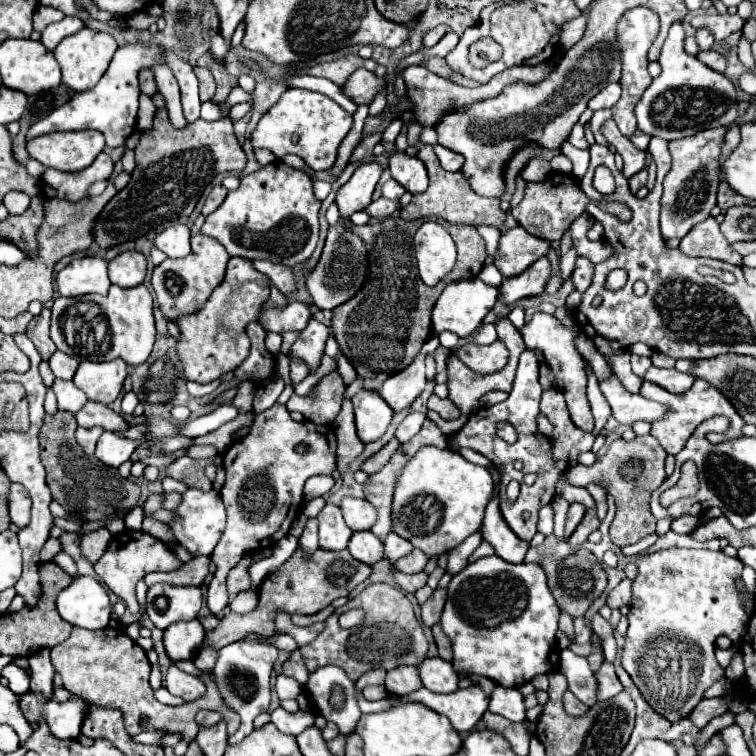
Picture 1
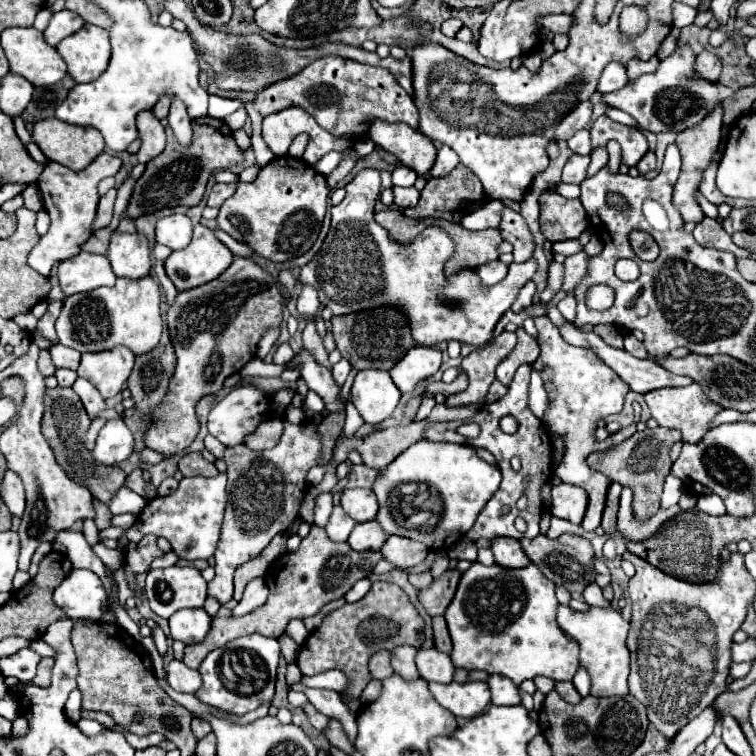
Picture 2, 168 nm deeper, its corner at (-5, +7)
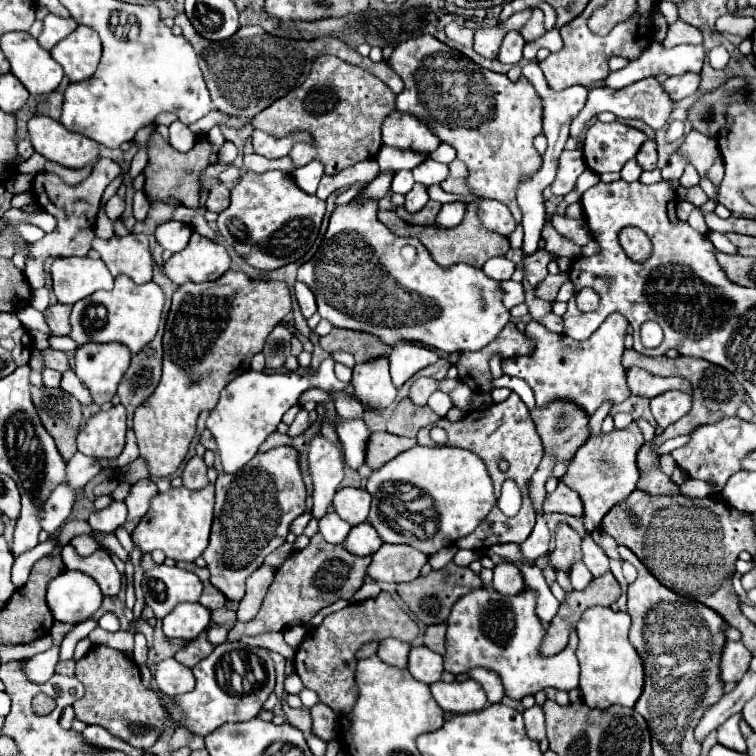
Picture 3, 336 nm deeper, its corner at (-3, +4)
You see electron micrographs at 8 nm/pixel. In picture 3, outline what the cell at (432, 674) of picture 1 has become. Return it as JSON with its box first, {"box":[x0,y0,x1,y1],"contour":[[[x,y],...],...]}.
{"box":[407,646,443,684],"contour":[[[417,646],[417,648],[411,648],[411,652],[407,656],[407,670],[411,672],[411,676],[415,680],[433,684],[433,682],[441,680],[443,658],[437,652],[429,650],[427,646]]]}

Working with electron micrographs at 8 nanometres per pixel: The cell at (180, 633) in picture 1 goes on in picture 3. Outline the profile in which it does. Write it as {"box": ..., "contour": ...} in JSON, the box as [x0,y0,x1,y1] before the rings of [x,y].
{"box":[163,602,211,640],"contour":[[[181,602],[163,618],[163,632],[167,638],[195,640],[211,624],[211,612],[201,604]]]}

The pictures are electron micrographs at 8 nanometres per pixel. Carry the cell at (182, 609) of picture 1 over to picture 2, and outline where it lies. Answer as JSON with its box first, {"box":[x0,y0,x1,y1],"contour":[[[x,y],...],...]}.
{"box":[145,567,207,619],"contour":[[[167,567],[147,573],[145,595],[153,613],[169,619],[185,607],[203,607],[207,599],[207,581],[193,567]]]}

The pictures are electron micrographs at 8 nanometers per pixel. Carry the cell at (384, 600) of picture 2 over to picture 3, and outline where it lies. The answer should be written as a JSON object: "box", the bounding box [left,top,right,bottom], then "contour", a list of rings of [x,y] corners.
{"box":[295,592,419,714],"contour":[[[381,592],[377,598],[365,602],[351,602],[347,608],[327,616],[323,624],[309,632],[309,636],[295,650],[295,672],[299,674],[305,688],[317,692],[319,700],[335,710],[335,714],[347,714],[355,700],[355,652],[371,640],[383,638],[399,638],[405,642],[413,642],[419,634],[417,624],[395,604],[389,592]]]}

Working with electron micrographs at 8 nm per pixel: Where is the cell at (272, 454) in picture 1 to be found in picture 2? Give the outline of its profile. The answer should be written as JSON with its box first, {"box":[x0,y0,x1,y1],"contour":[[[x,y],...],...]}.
{"box":[209,419,323,605],"contour":[[[283,419],[283,435],[269,451],[251,451],[247,445],[227,447],[227,509],[221,539],[215,551],[215,579],[209,583],[209,595],[225,605],[233,597],[233,571],[237,565],[253,559],[267,543],[289,529],[299,519],[299,507],[307,493],[307,473],[321,463],[323,439],[317,423],[289,423]]]}

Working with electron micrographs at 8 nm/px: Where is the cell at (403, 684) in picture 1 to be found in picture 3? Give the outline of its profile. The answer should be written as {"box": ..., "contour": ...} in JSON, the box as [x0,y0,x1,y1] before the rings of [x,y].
{"box":[379,638,409,668],"contour":[[[385,638],[379,642],[379,658],[395,668],[405,668],[407,666],[407,654],[409,654],[409,644],[393,638]]]}

